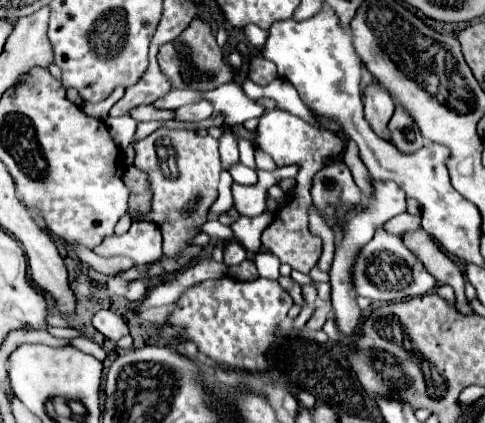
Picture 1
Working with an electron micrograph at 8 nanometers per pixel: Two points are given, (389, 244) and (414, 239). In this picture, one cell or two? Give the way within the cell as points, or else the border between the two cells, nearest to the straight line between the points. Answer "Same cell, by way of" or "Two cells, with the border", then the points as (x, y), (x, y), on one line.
Two cells, with the border (401, 236), (404, 246), (407, 246), (408, 250), (422, 261), (426, 270), (436, 278), (438, 285)

